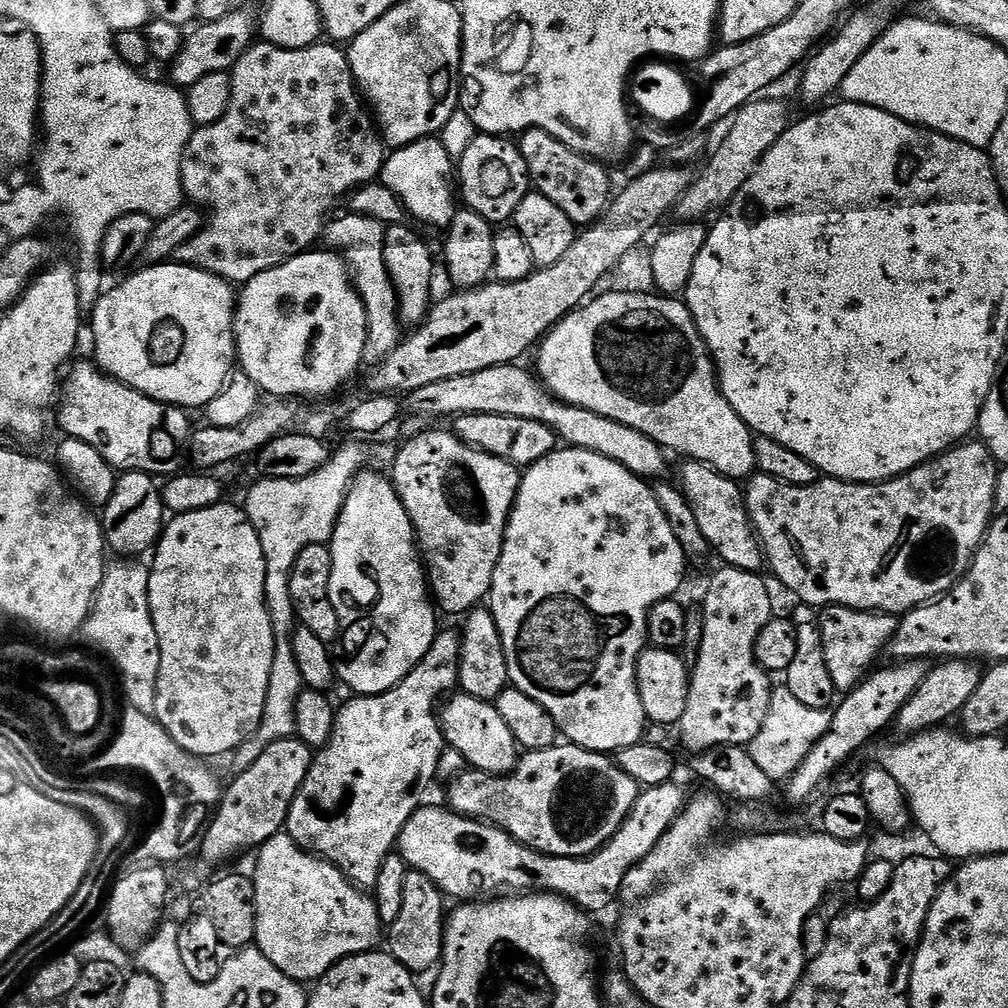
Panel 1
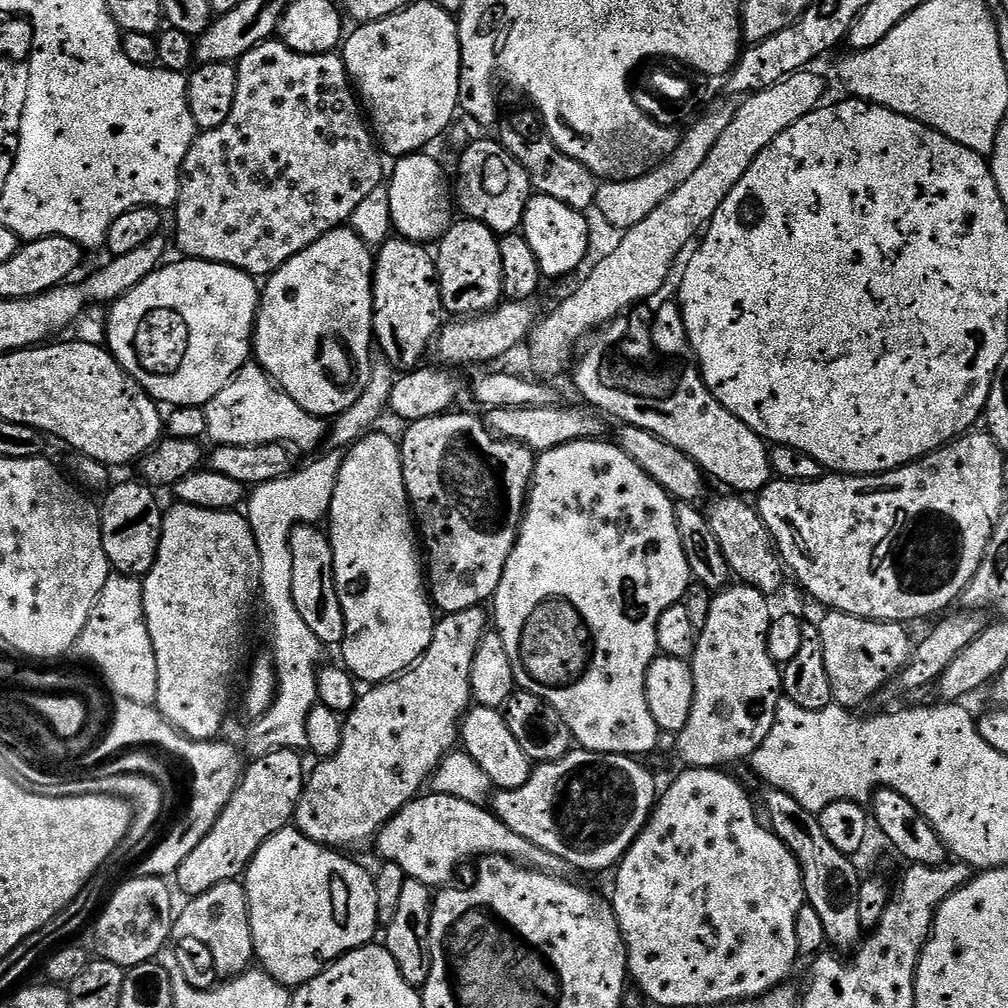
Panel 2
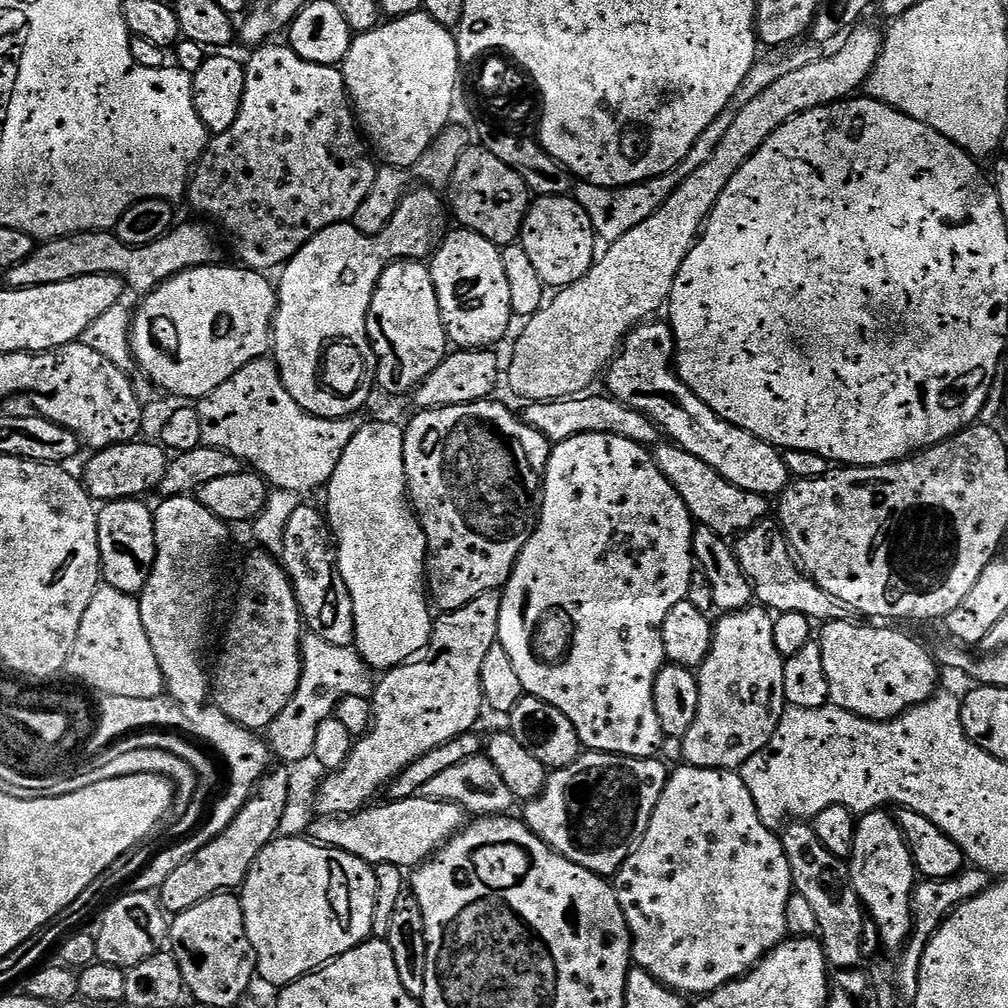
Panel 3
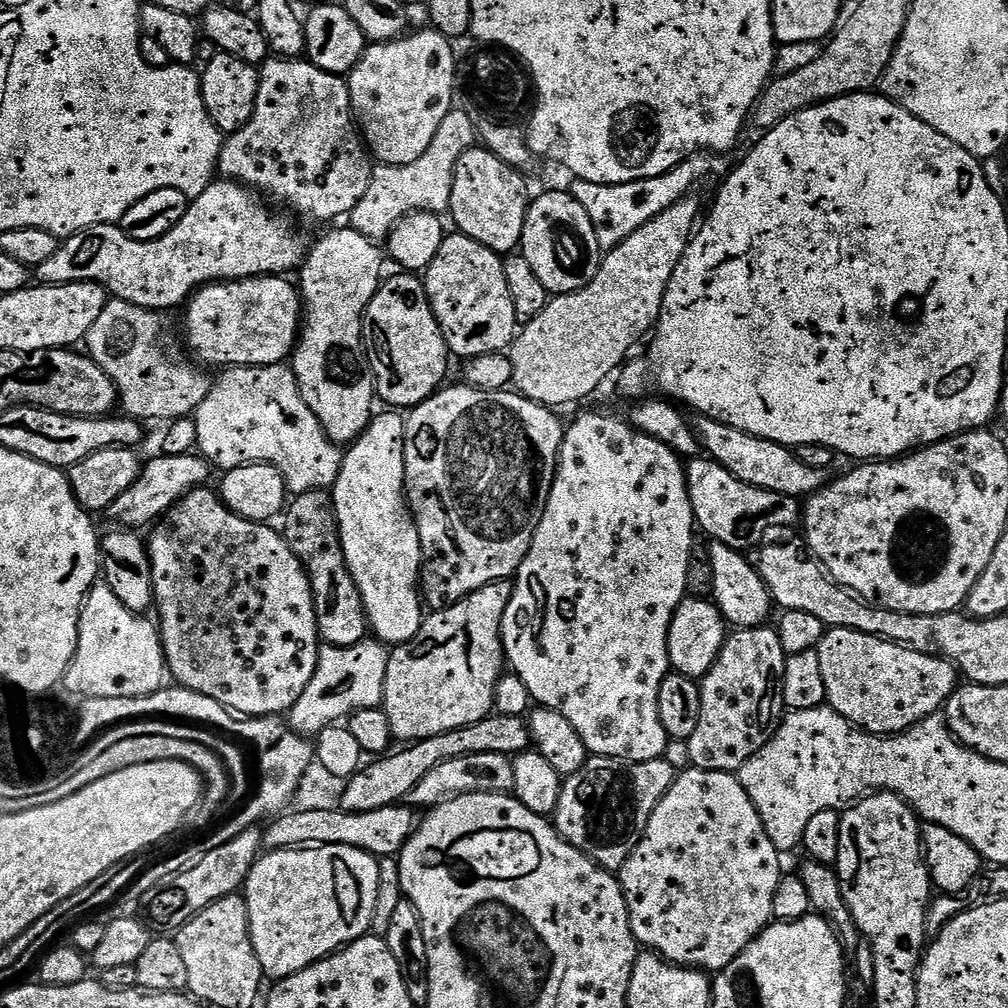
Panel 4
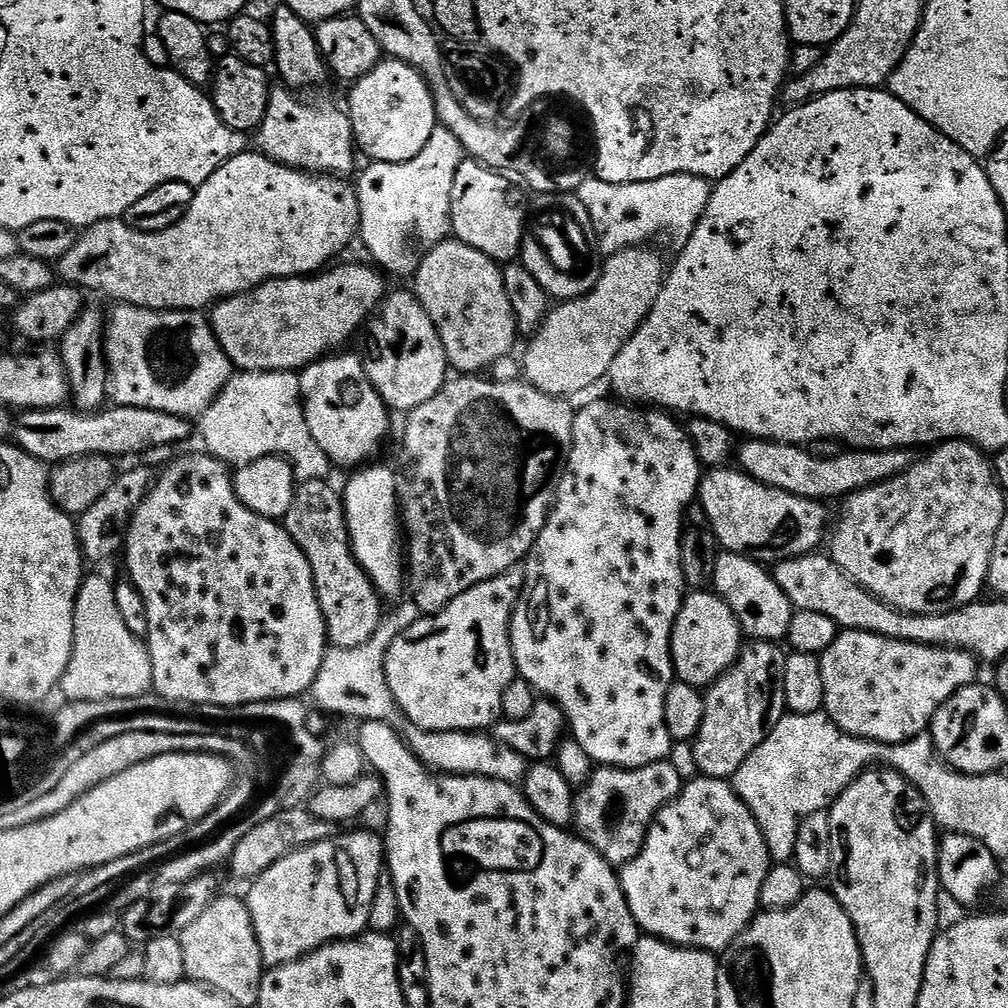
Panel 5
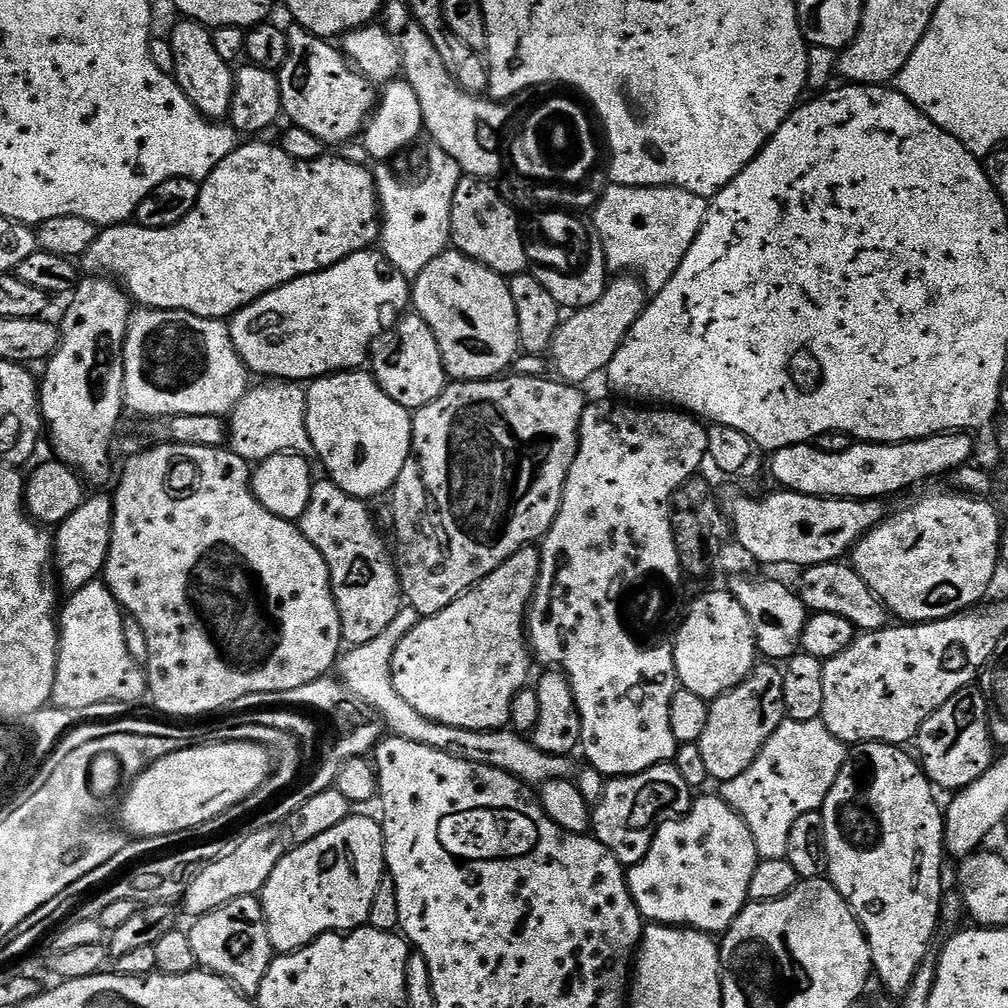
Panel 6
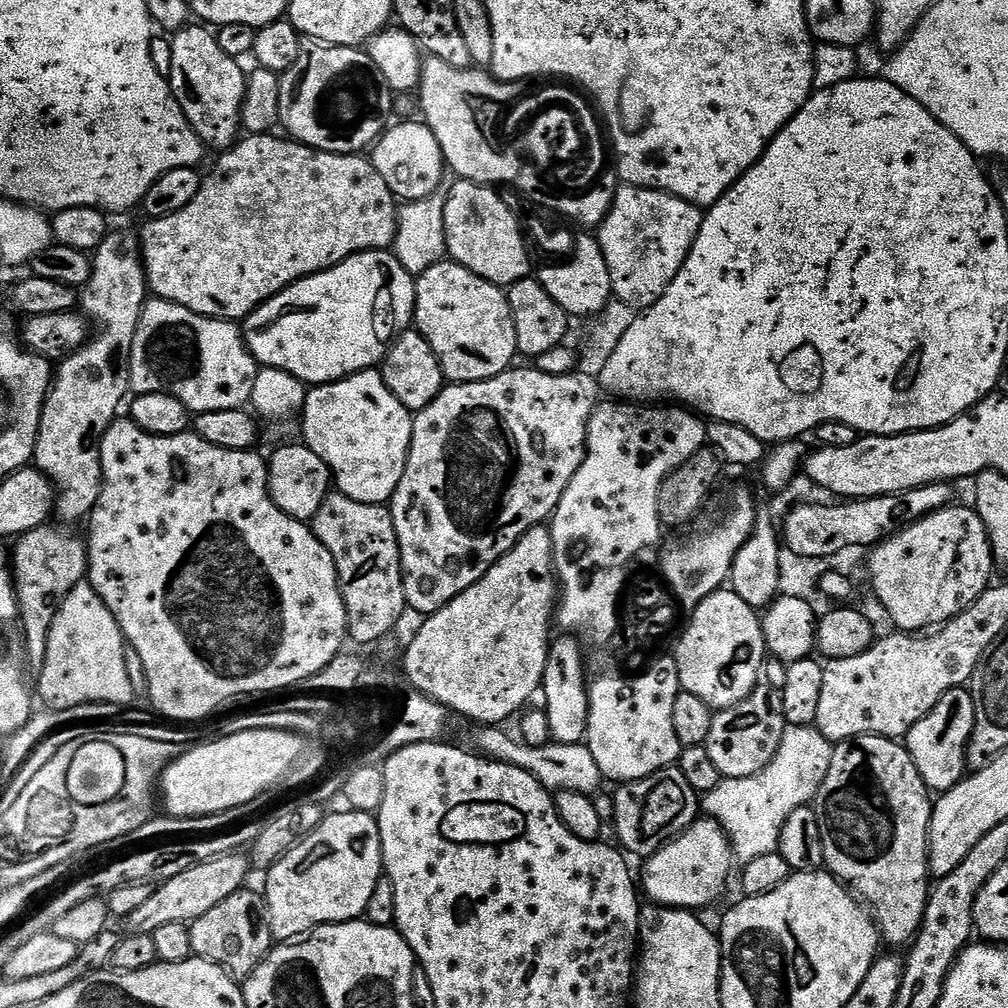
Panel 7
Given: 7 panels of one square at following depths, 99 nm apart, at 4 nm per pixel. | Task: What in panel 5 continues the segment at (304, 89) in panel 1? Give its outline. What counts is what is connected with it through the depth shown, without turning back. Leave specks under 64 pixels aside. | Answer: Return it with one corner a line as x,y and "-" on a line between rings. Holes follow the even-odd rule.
287,86
279,87
272,88
266,106
266,114
262,118
260,127
254,133
254,139
256,139
255,151
274,162
286,165
288,168
299,168
302,172
337,178
351,177
351,172
354,171
353,173
355,173
357,171
356,156
358,157
358,149
356,147
356,137
352,134
352,119
348,116
347,111
341,105
339,108
334,101
327,100
324,96
308,96
312,94
301,94

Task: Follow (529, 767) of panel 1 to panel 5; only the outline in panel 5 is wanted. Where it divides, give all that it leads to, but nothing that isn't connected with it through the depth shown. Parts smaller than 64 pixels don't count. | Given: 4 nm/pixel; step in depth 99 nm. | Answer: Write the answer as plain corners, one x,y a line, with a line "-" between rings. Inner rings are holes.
669,762
641,768
597,767
584,787
575,793
575,831
581,840
594,846
608,864
626,865
640,855
652,819
680,793
681,787
678,771

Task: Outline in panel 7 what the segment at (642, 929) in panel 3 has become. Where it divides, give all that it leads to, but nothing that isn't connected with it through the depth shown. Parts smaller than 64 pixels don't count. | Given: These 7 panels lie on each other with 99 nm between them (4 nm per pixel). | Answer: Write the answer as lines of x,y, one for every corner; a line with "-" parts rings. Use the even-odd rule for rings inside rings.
697,818
680,836
669,840
644,864
642,892
653,905
664,908
699,910
708,908
728,888
734,853
724,827
711,818

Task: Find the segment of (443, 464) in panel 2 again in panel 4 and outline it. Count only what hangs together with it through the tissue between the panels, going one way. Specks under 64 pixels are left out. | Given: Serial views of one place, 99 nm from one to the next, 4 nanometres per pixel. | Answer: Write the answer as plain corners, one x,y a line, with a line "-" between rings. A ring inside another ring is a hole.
460,382
457,388
448,387
441,387
436,395
411,409
404,421
404,495
408,497
408,508
412,511
420,539
422,600
432,610
448,608
462,598
466,598
470,593
477,592
482,586
515,577
520,564
530,550
530,542
534,538
538,522
546,510
546,502
550,498
552,483
556,480
556,469
560,463
560,447
566,431
565,421
560,421
556,417
559,415
547,404
527,400
525,396
521,396
515,390
487,392
477,388
469,388
464,382

